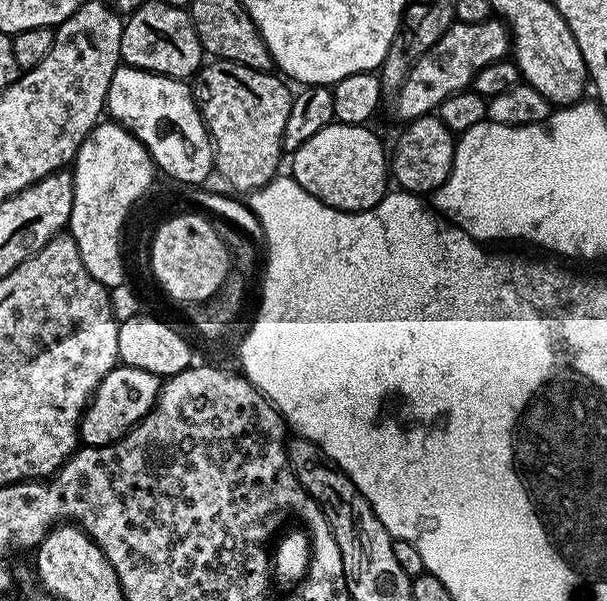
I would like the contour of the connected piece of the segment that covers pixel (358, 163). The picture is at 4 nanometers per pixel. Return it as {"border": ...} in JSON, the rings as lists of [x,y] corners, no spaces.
{"border":[[[324,125],[303,147],[292,150],[292,177],[303,191],[345,213],[375,207],[387,192],[387,149],[371,130],[369,125]]]}

